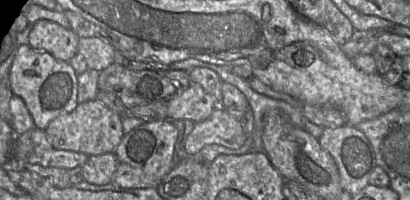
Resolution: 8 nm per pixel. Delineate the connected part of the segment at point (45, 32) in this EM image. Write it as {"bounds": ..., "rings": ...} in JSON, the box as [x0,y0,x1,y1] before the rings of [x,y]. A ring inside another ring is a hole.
{"bounds":[29,21,80,61],"rings":[[[52,21],[31,24],[29,46],[46,51],[56,59],[69,61],[77,52],[80,37],[71,29]]]}

